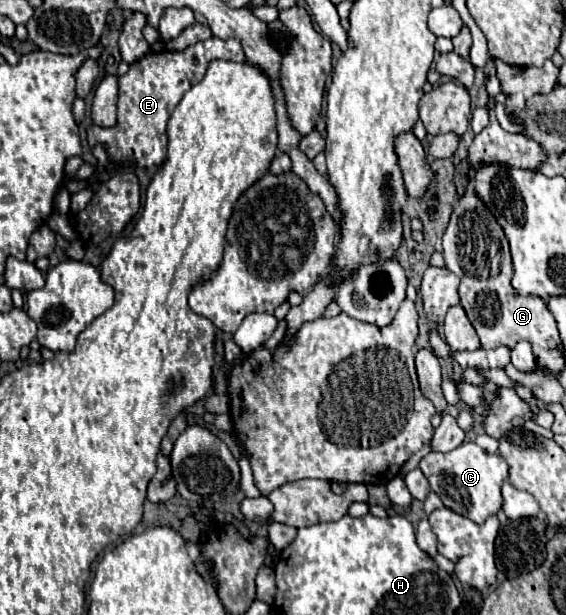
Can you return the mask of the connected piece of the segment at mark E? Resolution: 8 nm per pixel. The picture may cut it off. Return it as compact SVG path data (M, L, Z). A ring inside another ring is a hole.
M217 37L189 45L183 51L149 51L145 57L135 61L129 67L129 73L119 77L119 103L117 103L117 125L115 129L89 127L87 139L89 145L105 145L113 161L133 163L137 167L159 167L167 157L167 121L173 109L179 105L185 91L199 83L211 61L225 59L247 63L247 57L241 49L241 41L223 41ZM157 139L157 145L155 145Z

